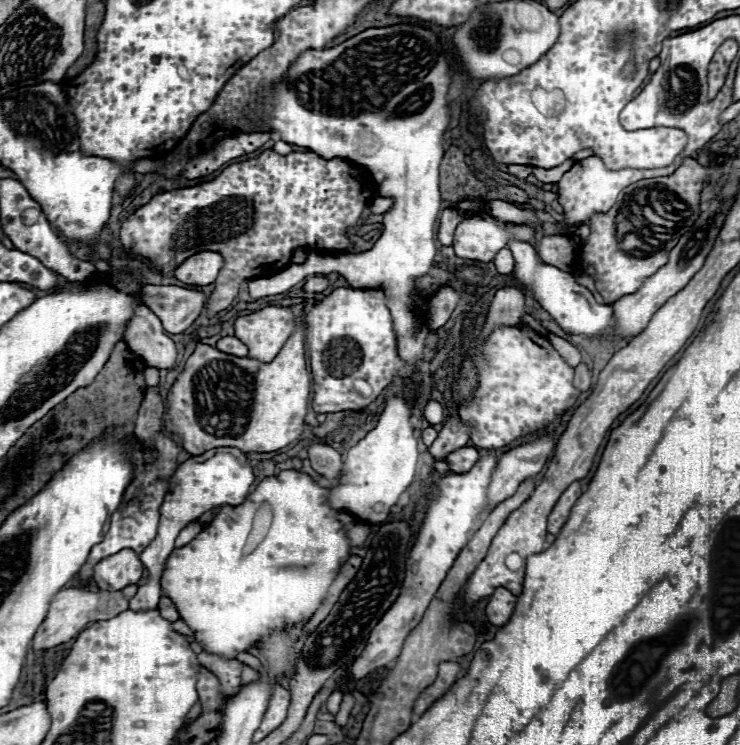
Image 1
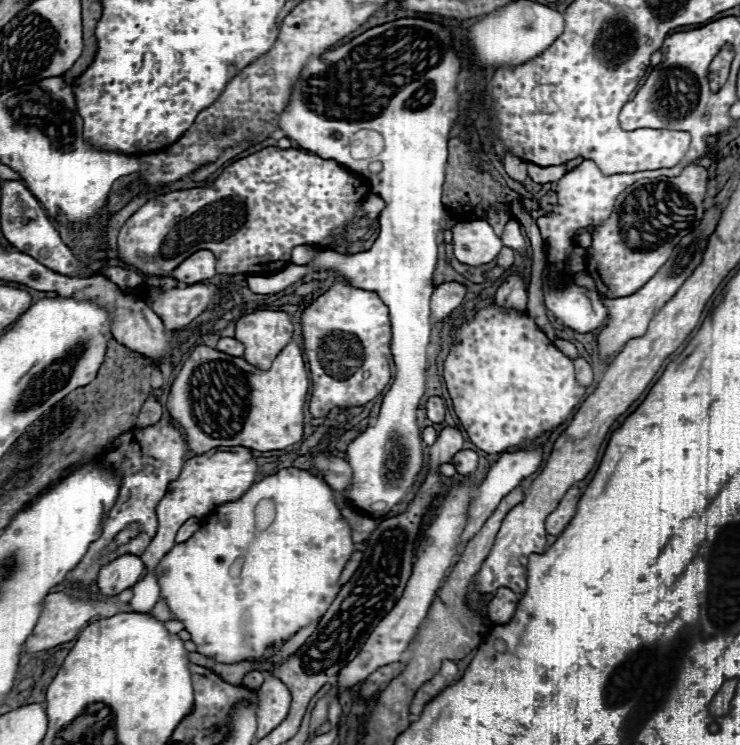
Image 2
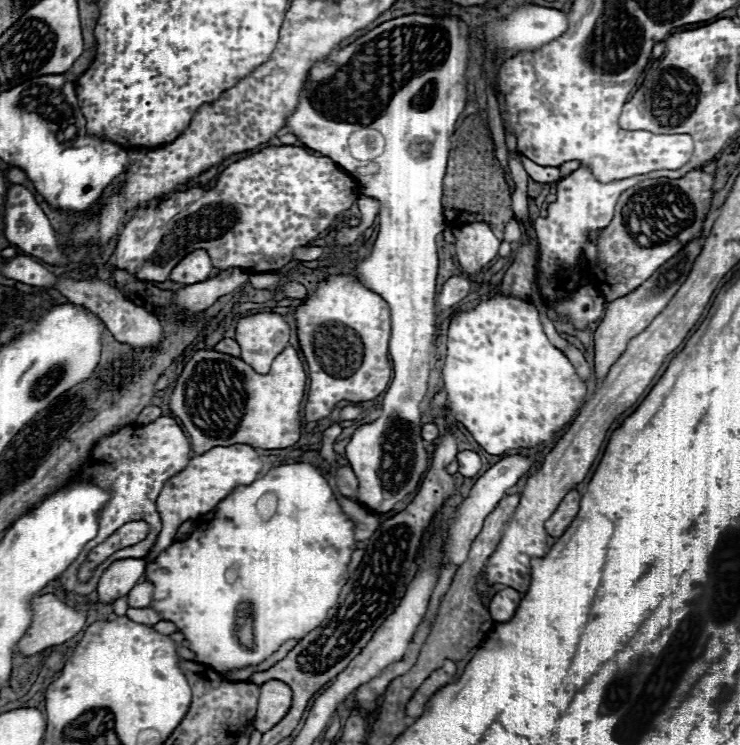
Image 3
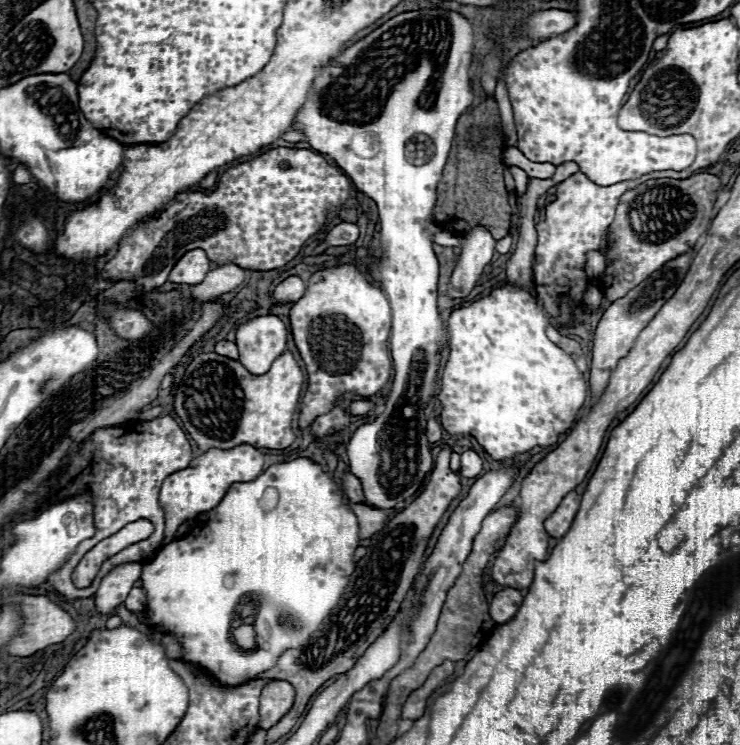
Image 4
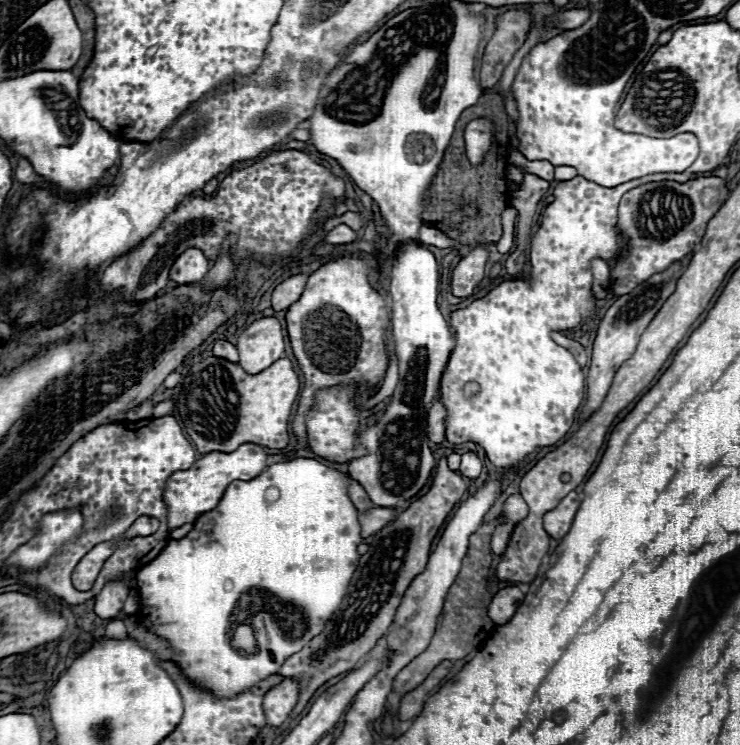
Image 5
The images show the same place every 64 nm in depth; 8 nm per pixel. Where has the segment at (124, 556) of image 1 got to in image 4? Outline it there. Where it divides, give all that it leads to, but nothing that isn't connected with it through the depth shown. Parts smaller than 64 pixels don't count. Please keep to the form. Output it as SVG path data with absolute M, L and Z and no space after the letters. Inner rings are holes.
M126 562L112 568L100 582L96 592L96 610L110 614L118 604L122 604L128 592L134 588L134 582L142 574L140 562Z

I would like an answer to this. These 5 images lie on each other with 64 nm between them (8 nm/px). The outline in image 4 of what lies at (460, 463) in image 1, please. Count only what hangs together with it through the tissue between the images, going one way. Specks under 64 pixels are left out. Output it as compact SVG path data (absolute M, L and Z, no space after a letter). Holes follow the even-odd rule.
M472 450L462 452L460 462L462 462L460 474L466 476L466 478L476 478L476 476L480 474L480 470L482 470L482 460L480 460L480 456L478 456L476 452L472 452Z

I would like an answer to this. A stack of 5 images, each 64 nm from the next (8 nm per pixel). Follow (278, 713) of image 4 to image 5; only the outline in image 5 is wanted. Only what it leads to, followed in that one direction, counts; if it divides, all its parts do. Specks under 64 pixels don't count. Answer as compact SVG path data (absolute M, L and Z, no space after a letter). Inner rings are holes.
M282 680L276 688L270 688L264 696L264 714L268 726L280 726L292 712L298 700L298 682Z

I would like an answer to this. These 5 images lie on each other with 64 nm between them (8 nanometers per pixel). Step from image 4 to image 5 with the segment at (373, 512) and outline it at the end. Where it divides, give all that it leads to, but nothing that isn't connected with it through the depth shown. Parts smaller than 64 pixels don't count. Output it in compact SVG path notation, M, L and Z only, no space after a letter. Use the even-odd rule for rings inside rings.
M372 508L372 510L360 512L358 520L360 520L360 526L362 526L362 538L368 538L368 536L376 534L392 518L394 518L394 510L390 510L390 508Z

